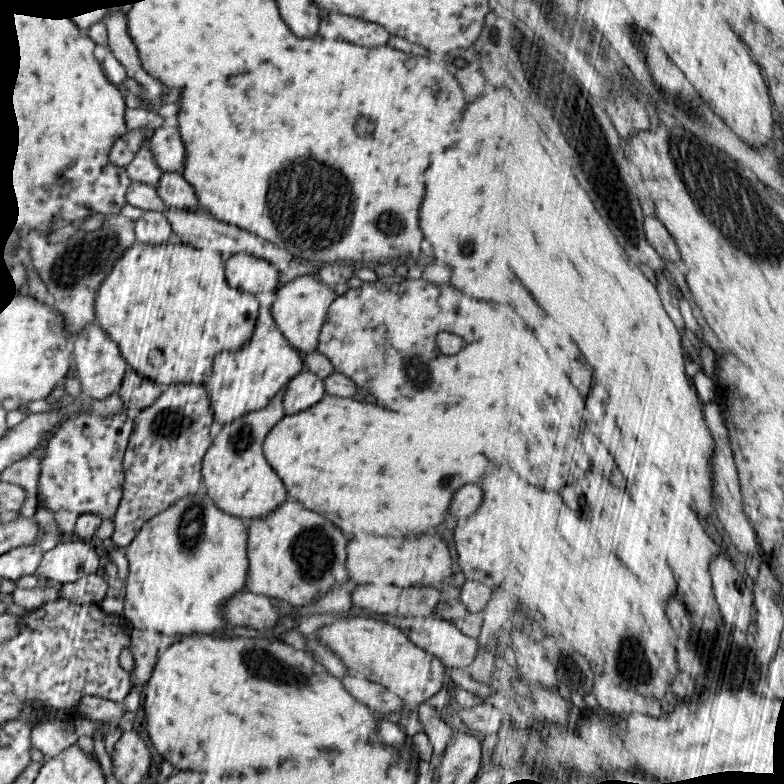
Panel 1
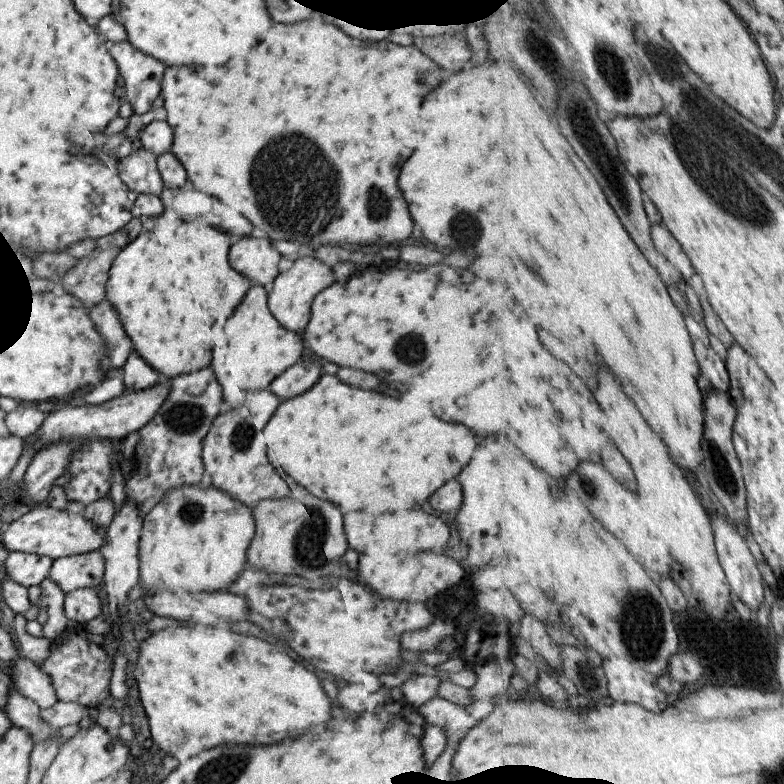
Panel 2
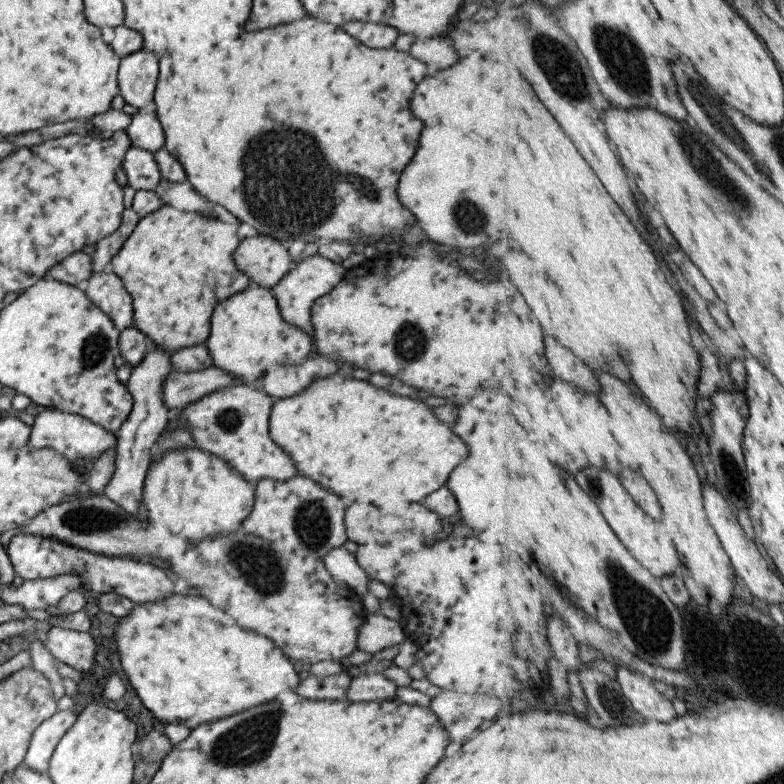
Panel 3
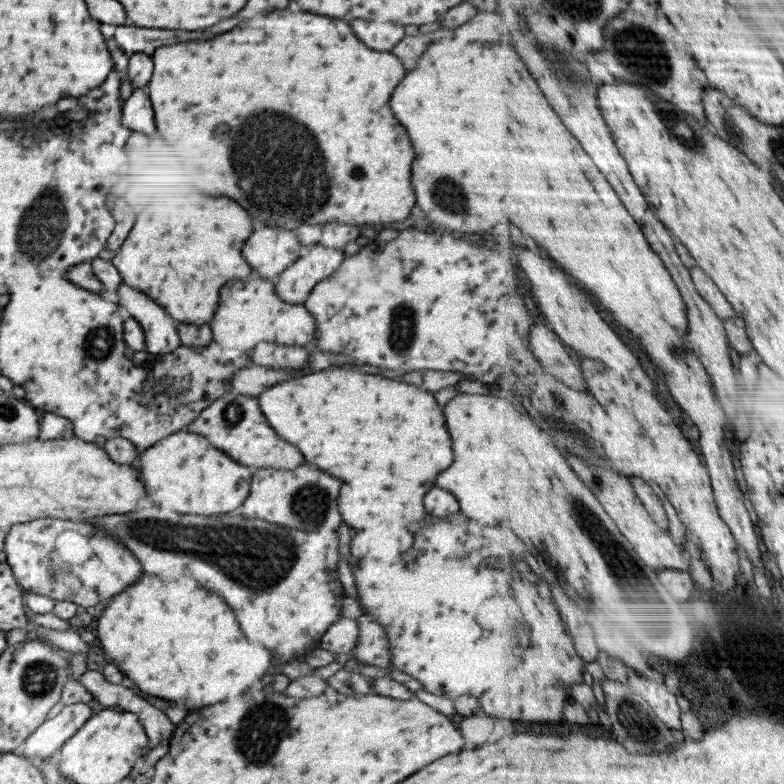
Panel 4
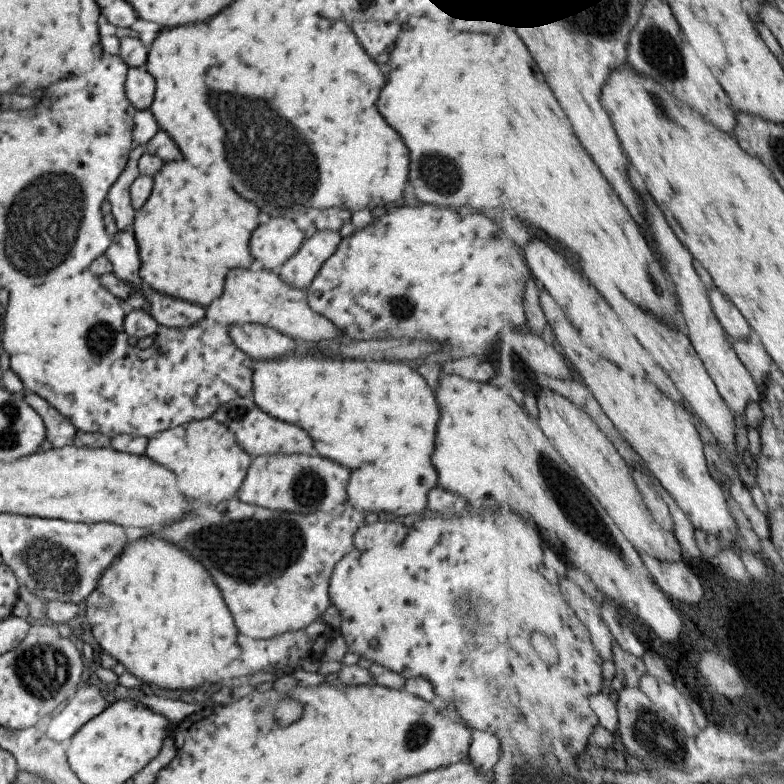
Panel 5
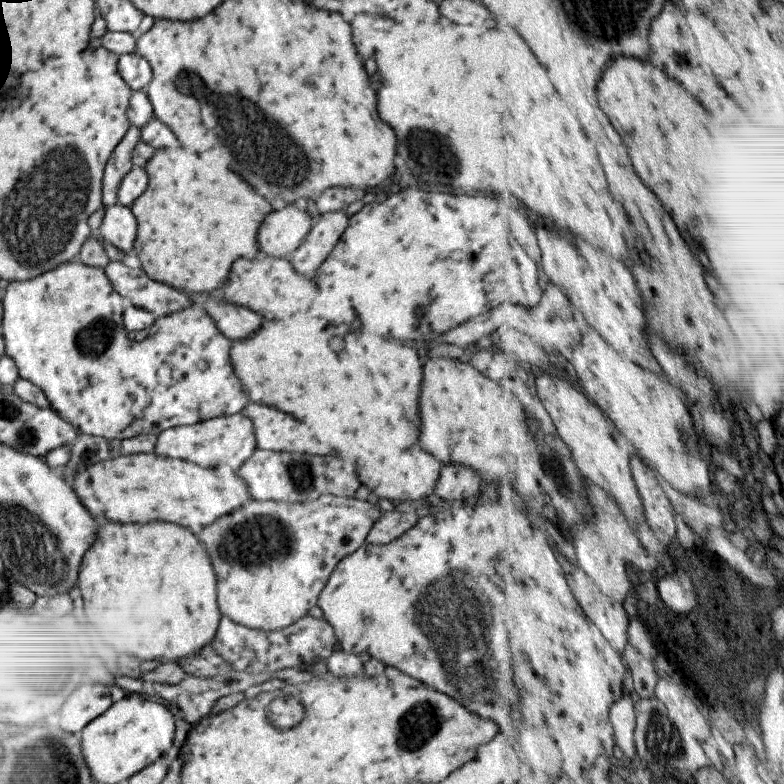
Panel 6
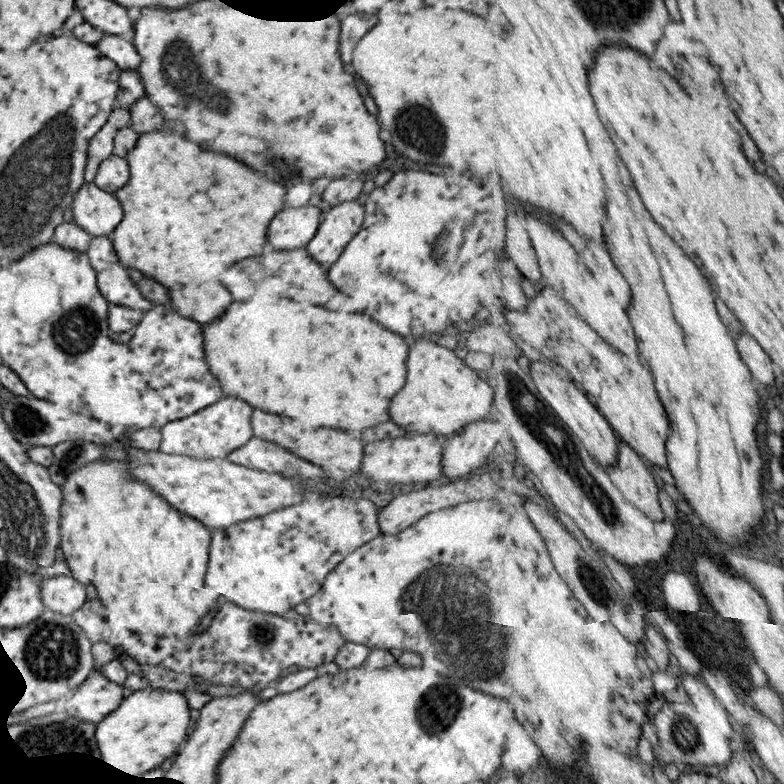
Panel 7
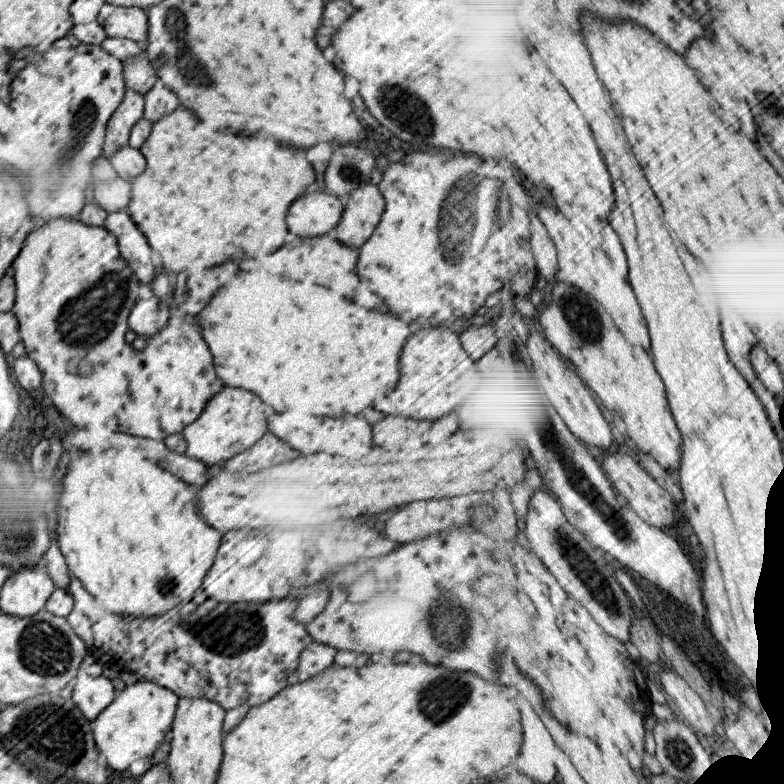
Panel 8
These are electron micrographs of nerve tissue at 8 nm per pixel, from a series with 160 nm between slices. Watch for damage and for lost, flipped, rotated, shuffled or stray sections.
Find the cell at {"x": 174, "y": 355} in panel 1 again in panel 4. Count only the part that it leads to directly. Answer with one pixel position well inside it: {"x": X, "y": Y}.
{"x": 184, "y": 246}

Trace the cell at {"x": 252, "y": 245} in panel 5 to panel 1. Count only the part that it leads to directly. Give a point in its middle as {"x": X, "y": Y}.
{"x": 245, "y": 272}

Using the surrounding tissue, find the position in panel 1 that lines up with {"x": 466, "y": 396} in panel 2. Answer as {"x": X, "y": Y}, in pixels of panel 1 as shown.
{"x": 469, "y": 403}

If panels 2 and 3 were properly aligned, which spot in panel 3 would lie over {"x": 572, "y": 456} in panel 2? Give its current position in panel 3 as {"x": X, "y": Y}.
{"x": 575, "y": 463}

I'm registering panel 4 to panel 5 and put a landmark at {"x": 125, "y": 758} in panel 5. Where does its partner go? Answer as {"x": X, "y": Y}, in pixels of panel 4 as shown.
{"x": 125, "y": 758}

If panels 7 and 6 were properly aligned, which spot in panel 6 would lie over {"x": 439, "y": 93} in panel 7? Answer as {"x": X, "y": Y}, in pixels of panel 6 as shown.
{"x": 445, "y": 96}

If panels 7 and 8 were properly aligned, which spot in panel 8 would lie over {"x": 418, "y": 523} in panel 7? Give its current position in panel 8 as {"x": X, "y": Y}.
{"x": 415, "y": 526}

